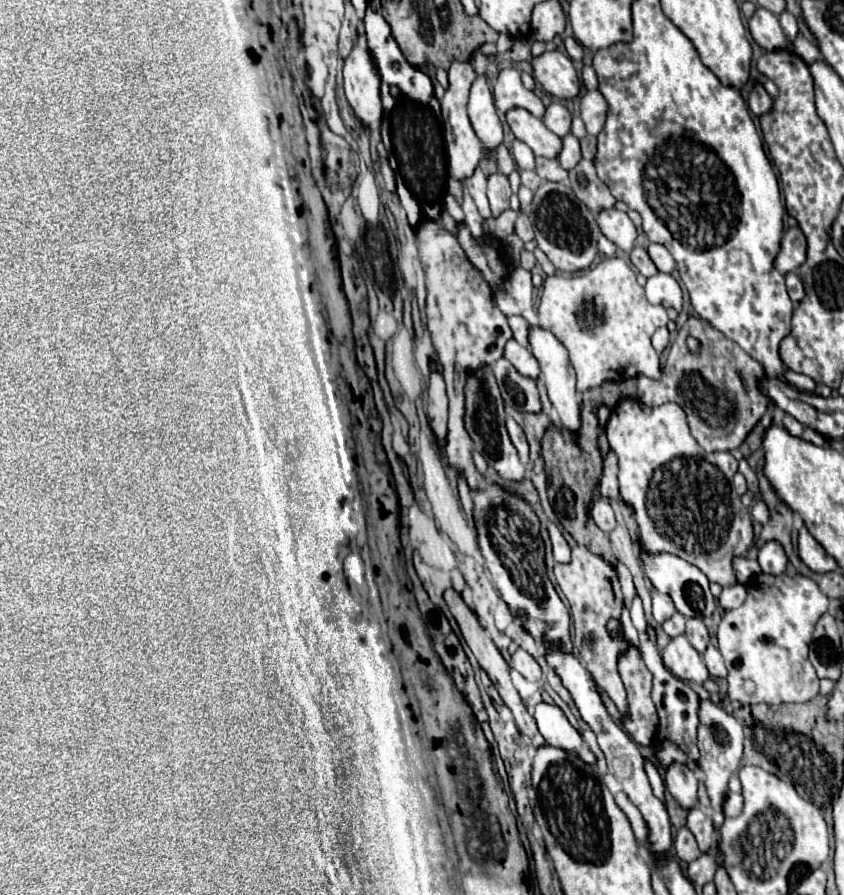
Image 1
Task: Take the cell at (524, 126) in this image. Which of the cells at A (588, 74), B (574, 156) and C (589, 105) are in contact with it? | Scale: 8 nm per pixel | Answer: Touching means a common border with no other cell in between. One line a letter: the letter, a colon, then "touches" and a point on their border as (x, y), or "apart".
A: apart
B: touches (560, 147)
C: apart

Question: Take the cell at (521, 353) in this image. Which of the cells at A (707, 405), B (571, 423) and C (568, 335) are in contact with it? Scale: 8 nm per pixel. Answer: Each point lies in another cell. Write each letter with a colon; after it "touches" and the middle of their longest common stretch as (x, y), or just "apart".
A: apart
B: touches (534, 356)
C: apart

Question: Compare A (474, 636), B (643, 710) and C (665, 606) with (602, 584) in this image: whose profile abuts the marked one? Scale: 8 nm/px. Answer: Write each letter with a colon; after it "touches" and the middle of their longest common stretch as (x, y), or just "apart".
A: apart
B: touches (623, 682)
C: apart

